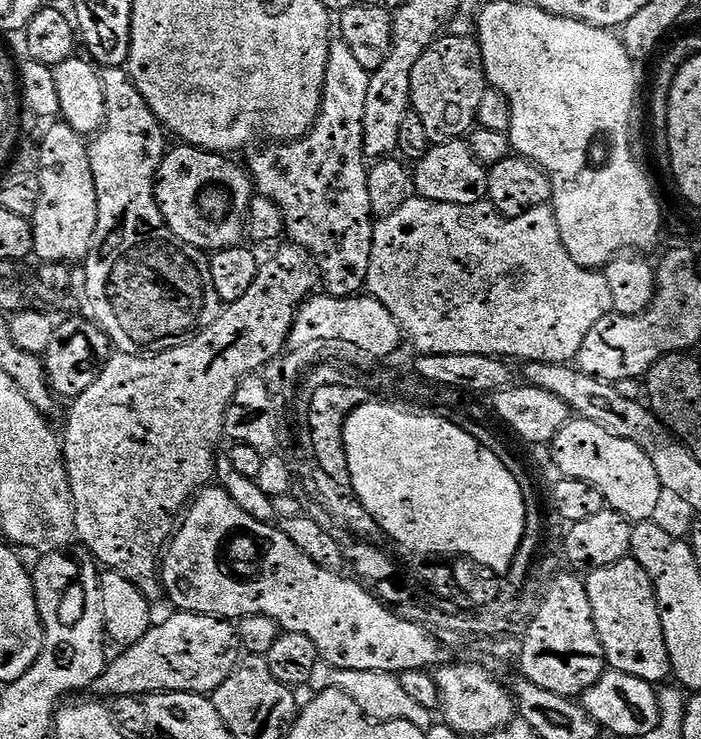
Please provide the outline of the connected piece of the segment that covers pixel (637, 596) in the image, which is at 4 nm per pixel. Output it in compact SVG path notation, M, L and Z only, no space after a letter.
M625 558L610 566L591 569L586 583L594 626L604 647L607 667L611 671L645 680L653 686L659 685L659 680L669 679L672 663L662 630L656 587L650 582L650 574L642 570L635 558Z

